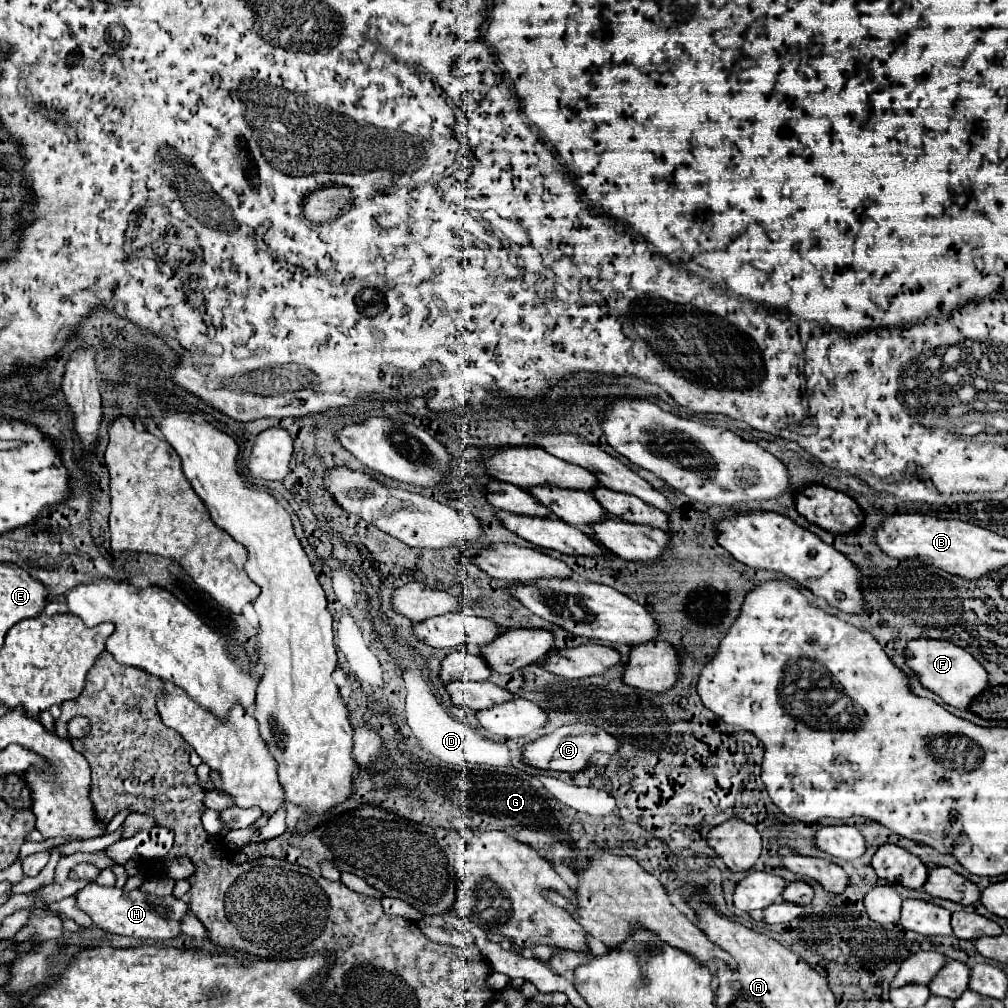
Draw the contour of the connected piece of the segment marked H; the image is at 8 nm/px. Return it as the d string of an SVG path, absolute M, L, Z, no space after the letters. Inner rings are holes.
M89 883L83 891L77 893L77 907L83 909L93 919L93 923L107 933L131 935L131 937L155 939L155 941L167 941L179 937L181 921L189 913L189 905L173 895L157 897L143 893L141 889L133 889L131 893L127 893L119 887L101 887L97 883ZM157 901L159 901L159 909L157 909Z

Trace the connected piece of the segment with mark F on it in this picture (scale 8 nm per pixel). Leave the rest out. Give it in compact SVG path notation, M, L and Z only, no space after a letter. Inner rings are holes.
M911 639L905 645L905 659L925 689L937 693L947 705L957 707L957 709L967 709L969 703L989 685L987 671L979 665L979 661L973 659L969 651L949 641Z

